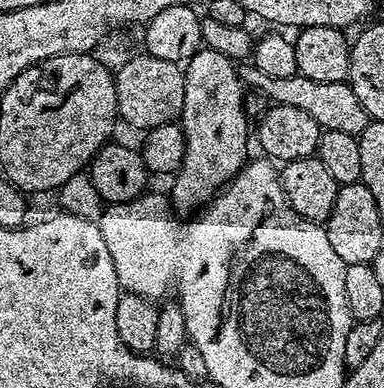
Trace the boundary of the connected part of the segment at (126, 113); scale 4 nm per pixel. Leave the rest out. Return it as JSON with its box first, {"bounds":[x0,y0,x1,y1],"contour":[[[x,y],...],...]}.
{"bounds":[115,54,186,130],"contour":[[[147,54],[132,56],[120,69],[115,69],[116,78],[116,111],[119,119],[124,120],[132,128],[147,130],[154,126],[171,124],[179,121],[182,114],[182,102],[186,98],[186,86],[184,85],[184,69],[174,62],[162,62],[162,58],[154,58]]]}

